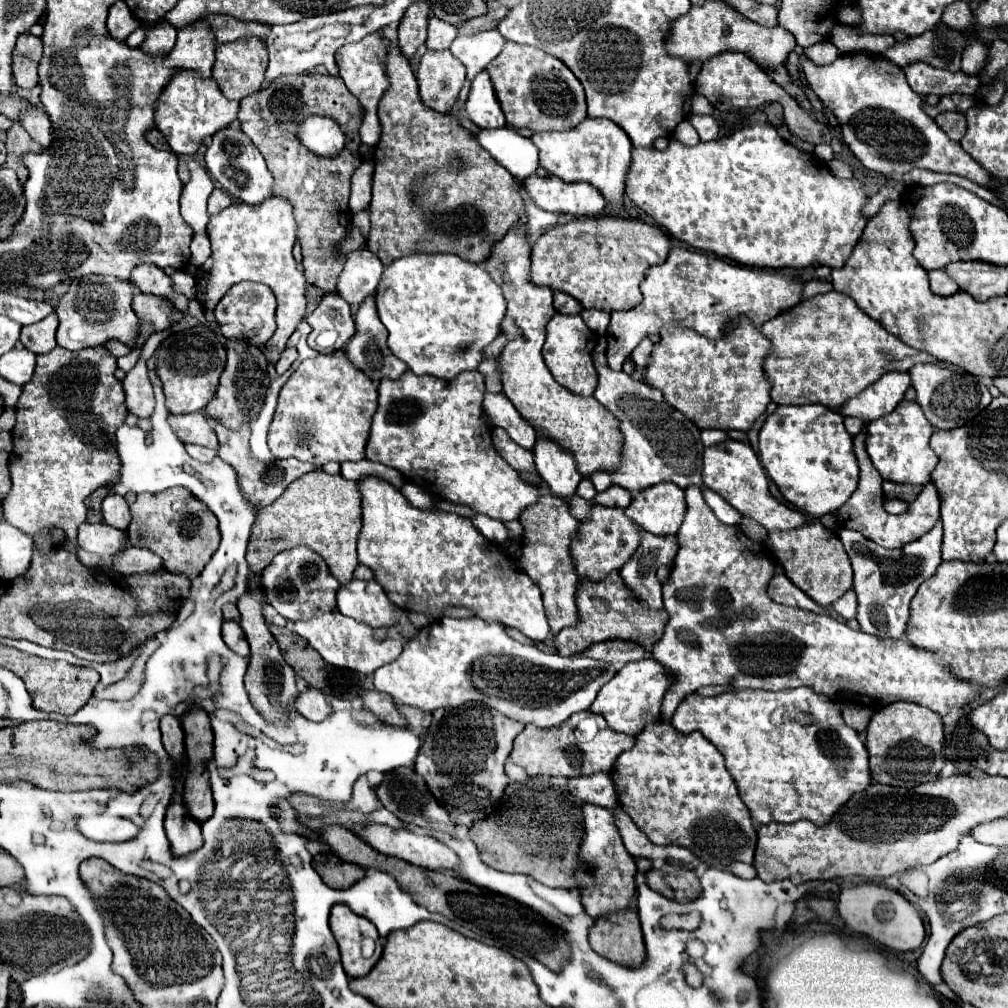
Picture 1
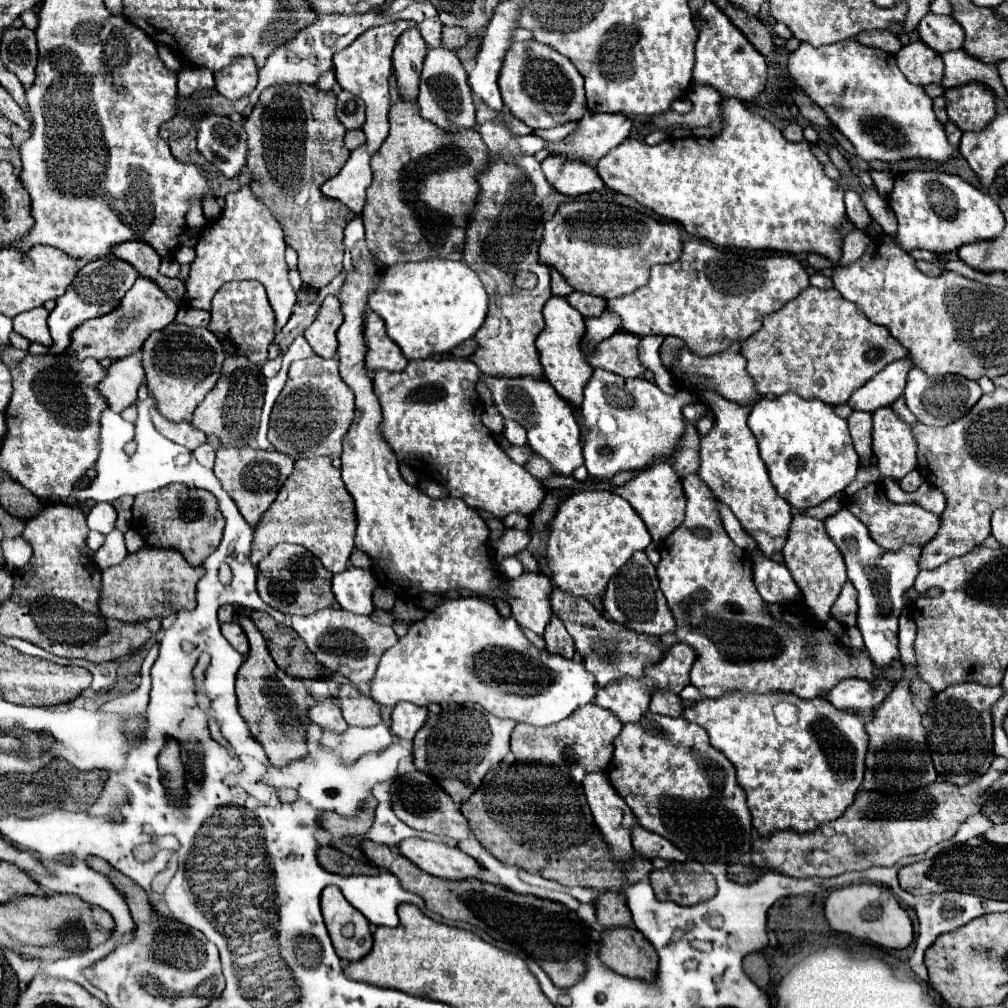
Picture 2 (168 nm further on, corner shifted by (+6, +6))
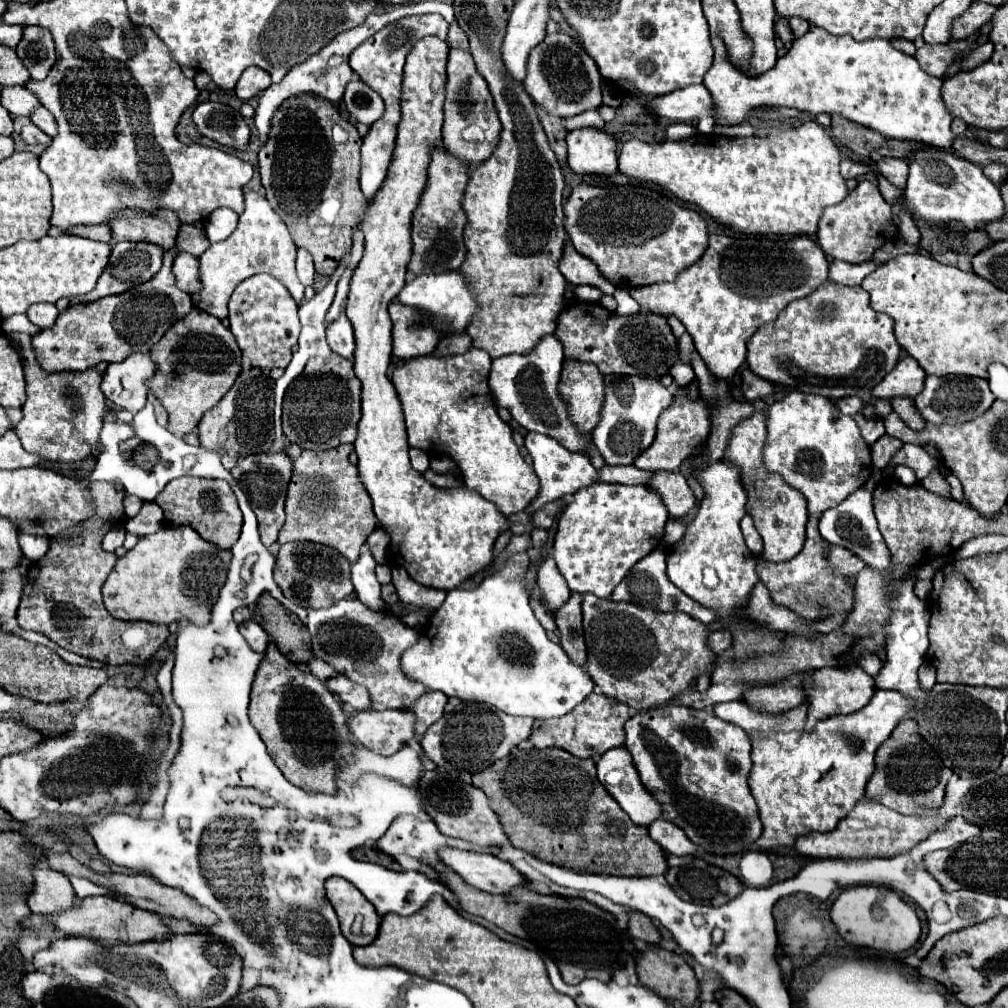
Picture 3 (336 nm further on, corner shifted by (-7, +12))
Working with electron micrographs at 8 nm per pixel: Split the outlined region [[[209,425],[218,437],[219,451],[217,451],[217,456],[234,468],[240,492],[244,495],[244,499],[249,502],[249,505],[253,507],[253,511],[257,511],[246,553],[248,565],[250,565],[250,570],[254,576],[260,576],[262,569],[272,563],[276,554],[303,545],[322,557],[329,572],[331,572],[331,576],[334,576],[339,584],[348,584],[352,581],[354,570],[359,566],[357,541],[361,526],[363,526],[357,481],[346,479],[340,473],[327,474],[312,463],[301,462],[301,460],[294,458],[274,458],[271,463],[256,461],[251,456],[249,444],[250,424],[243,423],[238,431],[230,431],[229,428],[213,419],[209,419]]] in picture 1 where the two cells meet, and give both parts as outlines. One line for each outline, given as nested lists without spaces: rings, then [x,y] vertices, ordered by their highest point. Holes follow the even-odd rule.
[[[209,419],[209,425],[216,433],[219,441],[219,451],[217,456],[227,462],[236,472],[238,481],[238,487],[244,499],[249,502],[249,505],[253,507],[253,511],[258,511],[277,498],[282,496],[282,493],[286,491],[286,488],[290,486],[291,482],[297,480],[312,470],[317,469],[317,466],[309,462],[301,462],[301,460],[288,458],[288,459],[273,459],[271,463],[264,463],[262,461],[256,461],[251,456],[251,449],[249,440],[251,438],[250,424],[243,423],[238,431],[230,431],[229,428],[224,427],[219,421]]]
[[[317,468],[291,482],[280,498],[257,511],[247,547],[247,562],[254,576],[260,576],[262,569],[272,563],[276,554],[303,545],[322,557],[331,576],[334,576],[339,584],[348,584],[353,579],[355,568],[359,566],[357,541],[361,526],[363,526],[362,506],[357,481],[346,479],[340,473],[327,474],[321,468]]]

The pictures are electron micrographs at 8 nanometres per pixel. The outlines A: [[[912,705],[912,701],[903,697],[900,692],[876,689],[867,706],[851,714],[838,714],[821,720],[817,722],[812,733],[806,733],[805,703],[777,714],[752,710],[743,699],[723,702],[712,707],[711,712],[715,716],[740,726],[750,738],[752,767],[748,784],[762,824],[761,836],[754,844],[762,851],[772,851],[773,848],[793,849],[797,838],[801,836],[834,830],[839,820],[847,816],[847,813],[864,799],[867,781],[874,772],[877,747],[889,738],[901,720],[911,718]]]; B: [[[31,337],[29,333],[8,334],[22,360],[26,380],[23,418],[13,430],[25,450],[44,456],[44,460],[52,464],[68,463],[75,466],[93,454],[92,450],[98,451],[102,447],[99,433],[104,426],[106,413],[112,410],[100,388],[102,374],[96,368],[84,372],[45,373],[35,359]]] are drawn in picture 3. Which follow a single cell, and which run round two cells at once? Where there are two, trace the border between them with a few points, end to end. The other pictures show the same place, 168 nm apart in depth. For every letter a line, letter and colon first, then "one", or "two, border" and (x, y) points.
A: one
B: one

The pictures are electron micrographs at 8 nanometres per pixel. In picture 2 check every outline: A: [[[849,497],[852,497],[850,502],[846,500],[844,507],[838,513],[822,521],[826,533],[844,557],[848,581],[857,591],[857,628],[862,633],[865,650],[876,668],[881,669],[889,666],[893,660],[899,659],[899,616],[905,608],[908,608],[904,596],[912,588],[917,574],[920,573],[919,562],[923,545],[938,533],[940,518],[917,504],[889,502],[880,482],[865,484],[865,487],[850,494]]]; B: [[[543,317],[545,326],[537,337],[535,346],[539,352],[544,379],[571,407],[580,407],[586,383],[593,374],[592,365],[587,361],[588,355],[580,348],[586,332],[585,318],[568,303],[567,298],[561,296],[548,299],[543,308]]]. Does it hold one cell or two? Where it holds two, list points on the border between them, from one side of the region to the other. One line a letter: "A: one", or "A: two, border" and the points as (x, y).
A: two, border (844, 507), (883, 548), (894, 550), (908, 542), (919, 542), (922, 545)
B: one

